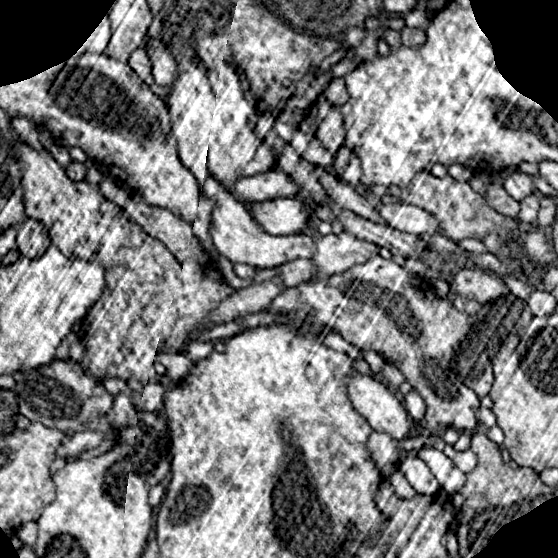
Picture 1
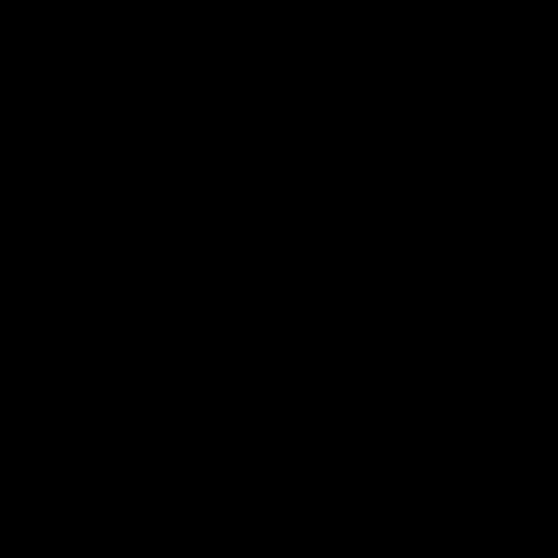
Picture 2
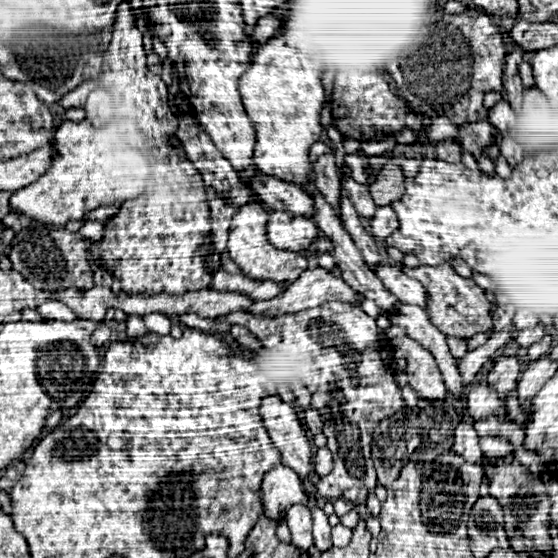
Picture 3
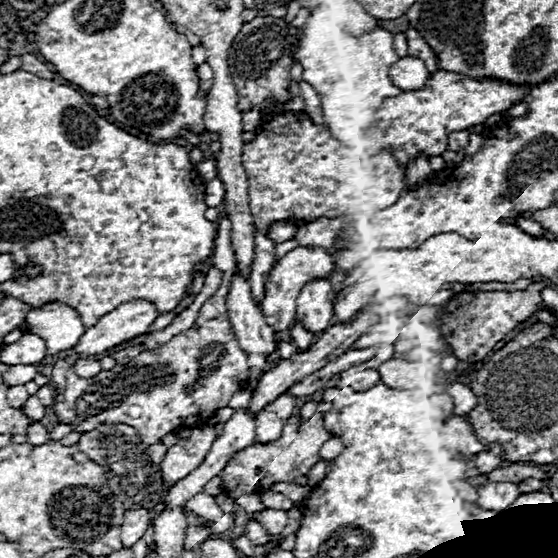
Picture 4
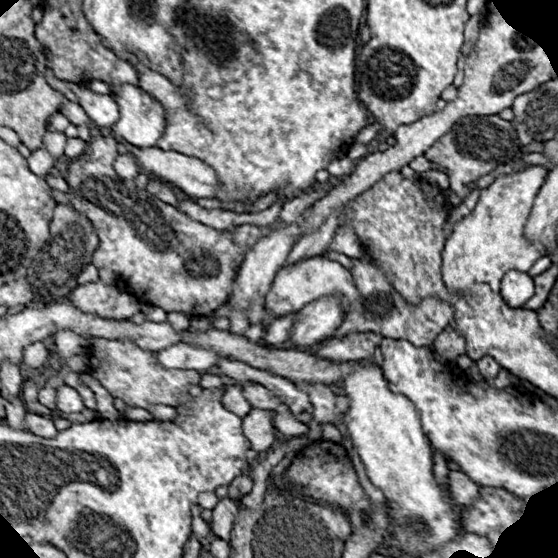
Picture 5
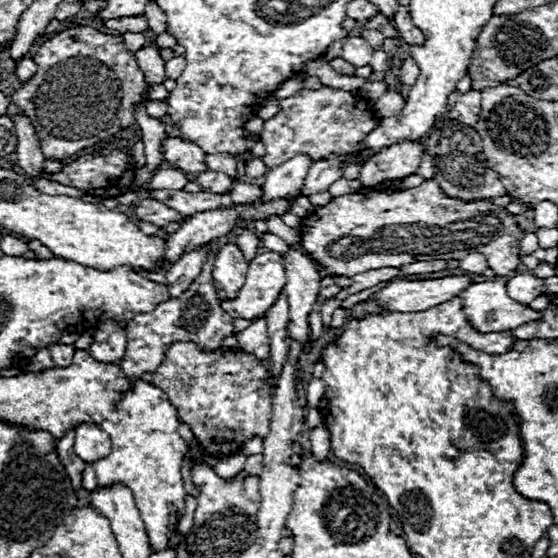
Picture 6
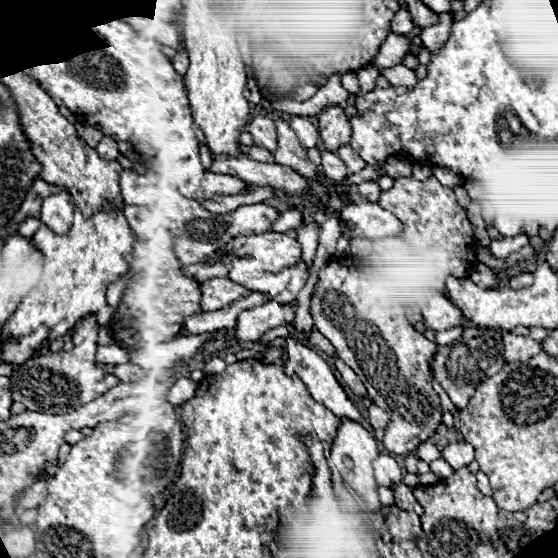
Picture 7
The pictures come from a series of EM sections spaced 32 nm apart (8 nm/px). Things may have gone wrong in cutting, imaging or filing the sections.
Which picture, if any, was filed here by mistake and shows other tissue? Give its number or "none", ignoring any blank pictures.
none

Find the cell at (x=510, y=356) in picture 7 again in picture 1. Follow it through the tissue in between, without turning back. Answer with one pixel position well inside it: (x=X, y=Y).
(x=544, y=303)

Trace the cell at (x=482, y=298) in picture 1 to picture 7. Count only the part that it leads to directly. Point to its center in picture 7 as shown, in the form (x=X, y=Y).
(x=441, y=312)

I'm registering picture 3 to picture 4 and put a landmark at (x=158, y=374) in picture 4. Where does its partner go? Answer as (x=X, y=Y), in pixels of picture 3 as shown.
(x=332, y=387)

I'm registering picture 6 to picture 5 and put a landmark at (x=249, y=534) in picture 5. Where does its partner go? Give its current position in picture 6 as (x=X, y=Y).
(x=118, y=75)

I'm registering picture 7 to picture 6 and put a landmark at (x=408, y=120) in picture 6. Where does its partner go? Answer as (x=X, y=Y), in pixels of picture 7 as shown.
(x=481, y=301)

